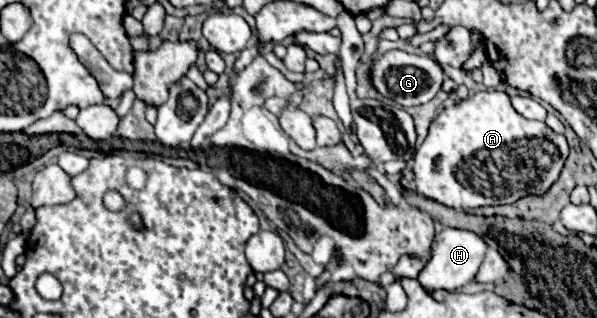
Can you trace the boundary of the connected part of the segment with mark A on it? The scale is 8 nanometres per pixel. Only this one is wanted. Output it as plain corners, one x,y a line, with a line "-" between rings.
501,90
477,92
445,108
413,158
415,190
455,210
513,204
527,194
543,194
559,176
569,146
545,122
523,118

